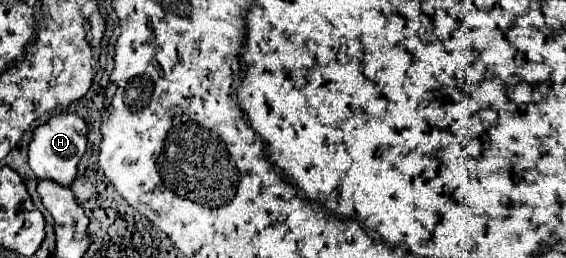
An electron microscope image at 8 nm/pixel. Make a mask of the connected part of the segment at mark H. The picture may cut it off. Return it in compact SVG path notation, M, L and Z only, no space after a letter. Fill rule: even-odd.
M76 114L52 116L46 124L40 124L32 132L32 142L28 146L28 164L38 180L54 180L62 186L70 186L76 176L76 166L86 152L86 122Z

